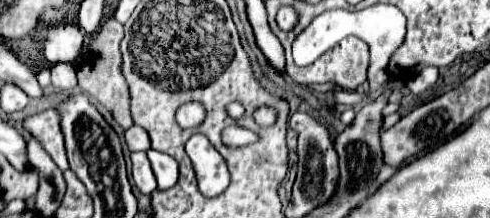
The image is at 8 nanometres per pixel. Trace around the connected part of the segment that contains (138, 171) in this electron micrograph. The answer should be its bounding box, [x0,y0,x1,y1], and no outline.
[131,151,157,195]

